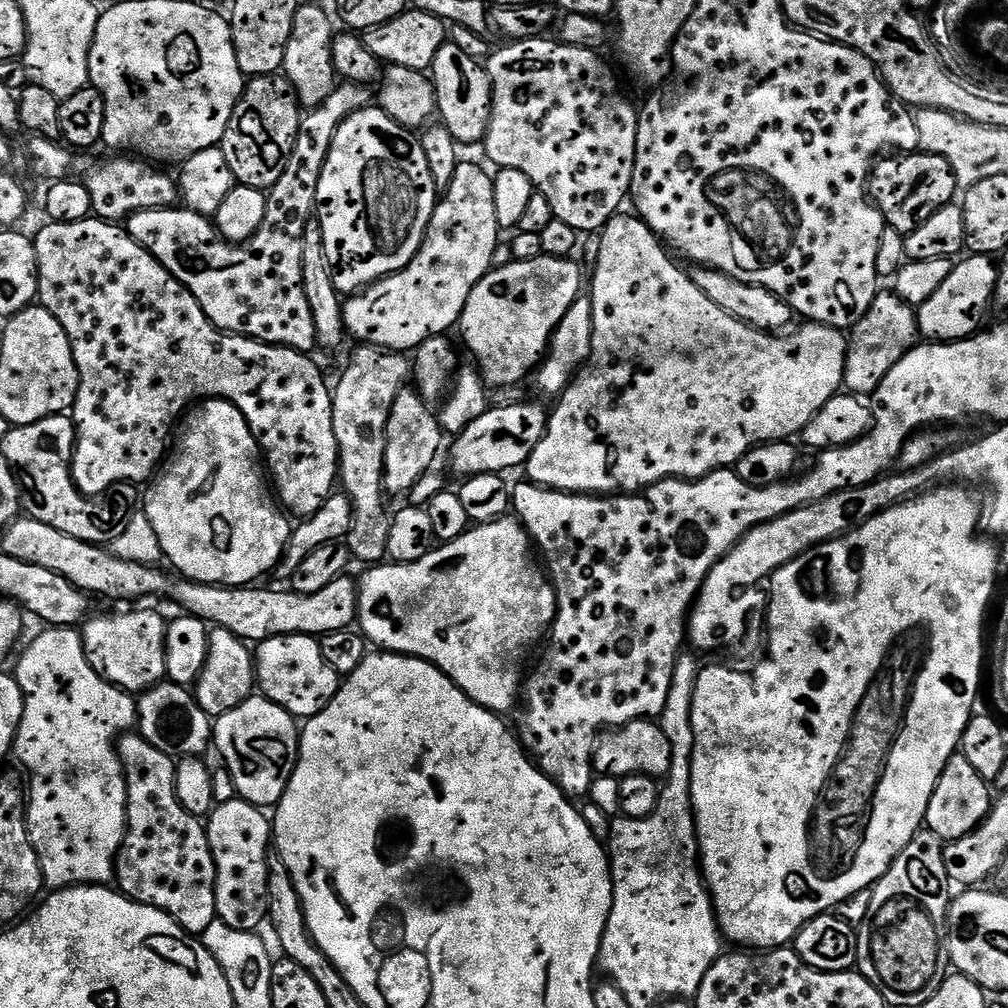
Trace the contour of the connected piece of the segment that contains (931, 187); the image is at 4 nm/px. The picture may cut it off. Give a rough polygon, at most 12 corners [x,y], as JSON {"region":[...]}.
{"region":[[919,150],[873,163],[867,189],[907,234],[957,199],[946,158]]}

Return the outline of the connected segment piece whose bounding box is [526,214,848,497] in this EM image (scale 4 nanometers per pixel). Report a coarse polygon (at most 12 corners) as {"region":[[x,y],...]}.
{"region":[[635,214],[527,479],[639,493],[791,441],[841,329],[718,310]]}

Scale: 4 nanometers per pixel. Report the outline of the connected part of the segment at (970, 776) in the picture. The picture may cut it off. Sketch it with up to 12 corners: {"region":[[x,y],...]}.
{"region":[[962,754],[946,762],[924,815],[945,842],[987,819],[994,793]]}

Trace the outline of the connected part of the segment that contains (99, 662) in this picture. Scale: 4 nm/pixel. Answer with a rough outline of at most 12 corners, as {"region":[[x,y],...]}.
{"region":[[116,612],[82,624],[90,666],[139,694],[165,679],[166,620]]}

